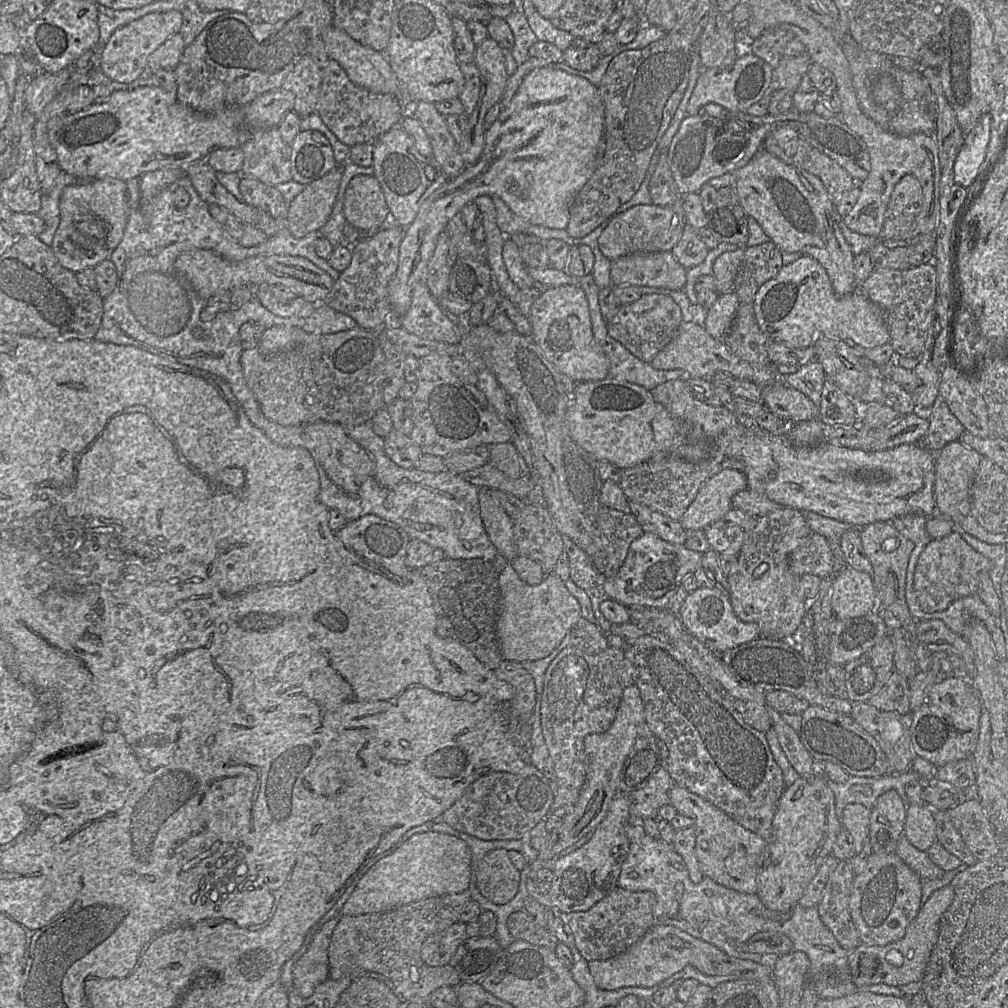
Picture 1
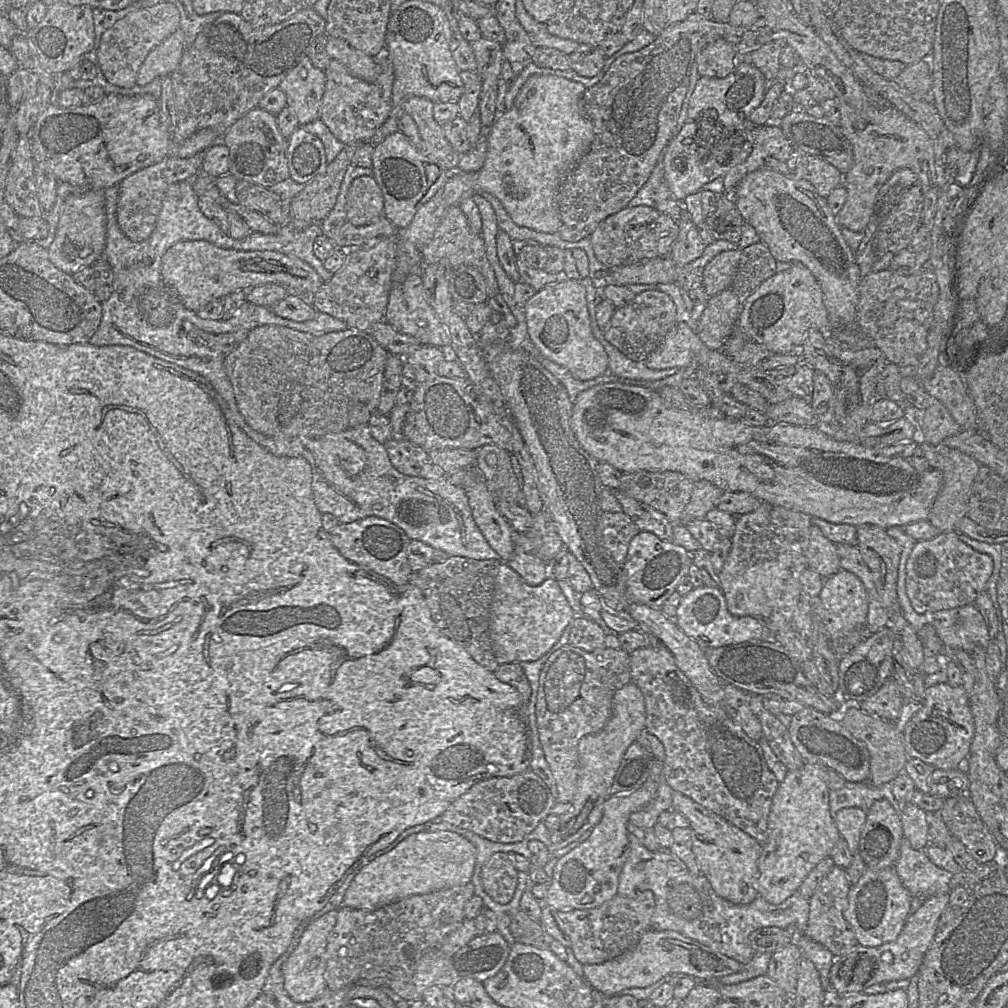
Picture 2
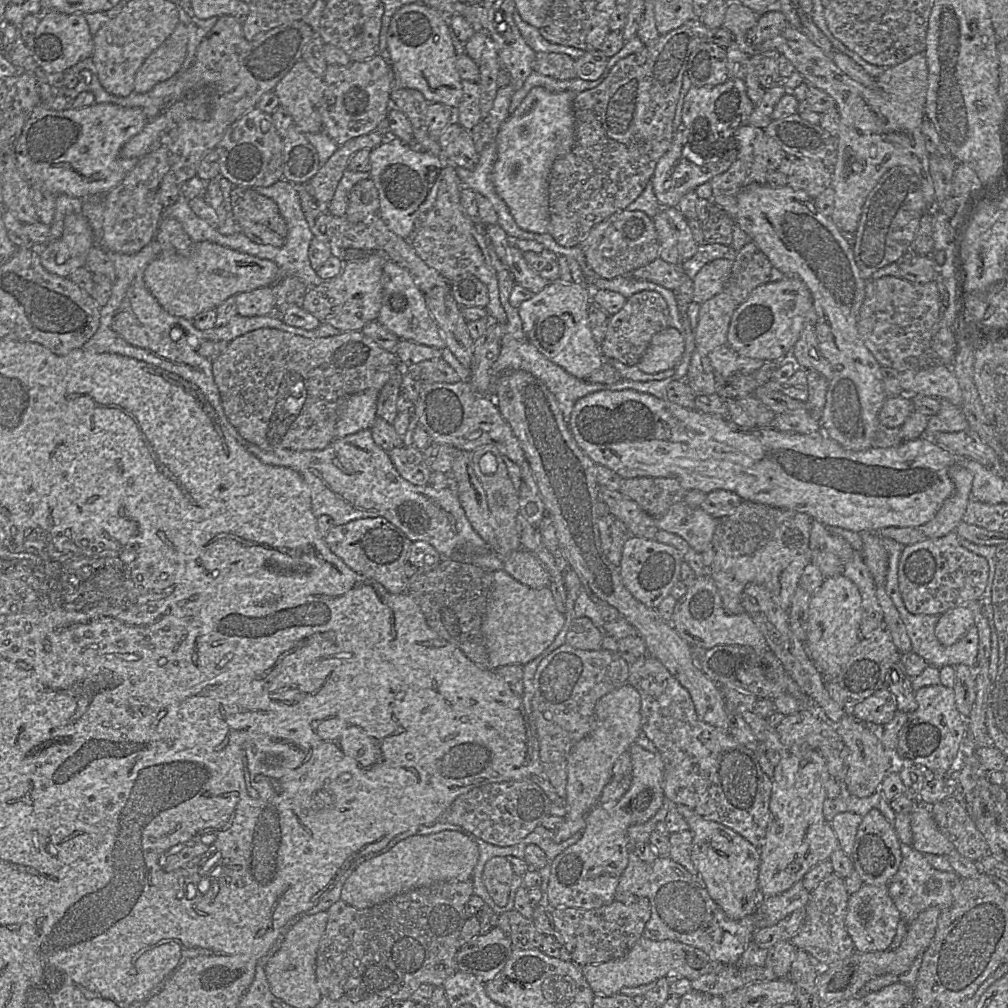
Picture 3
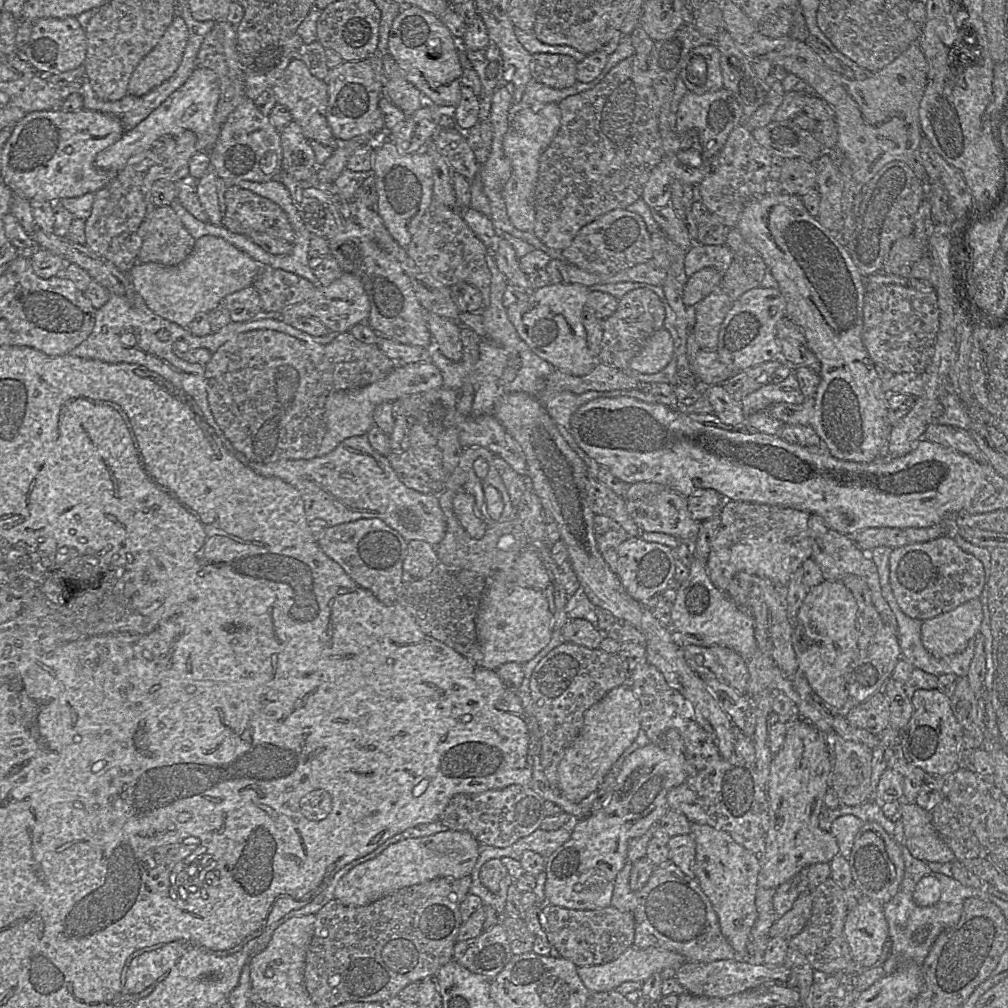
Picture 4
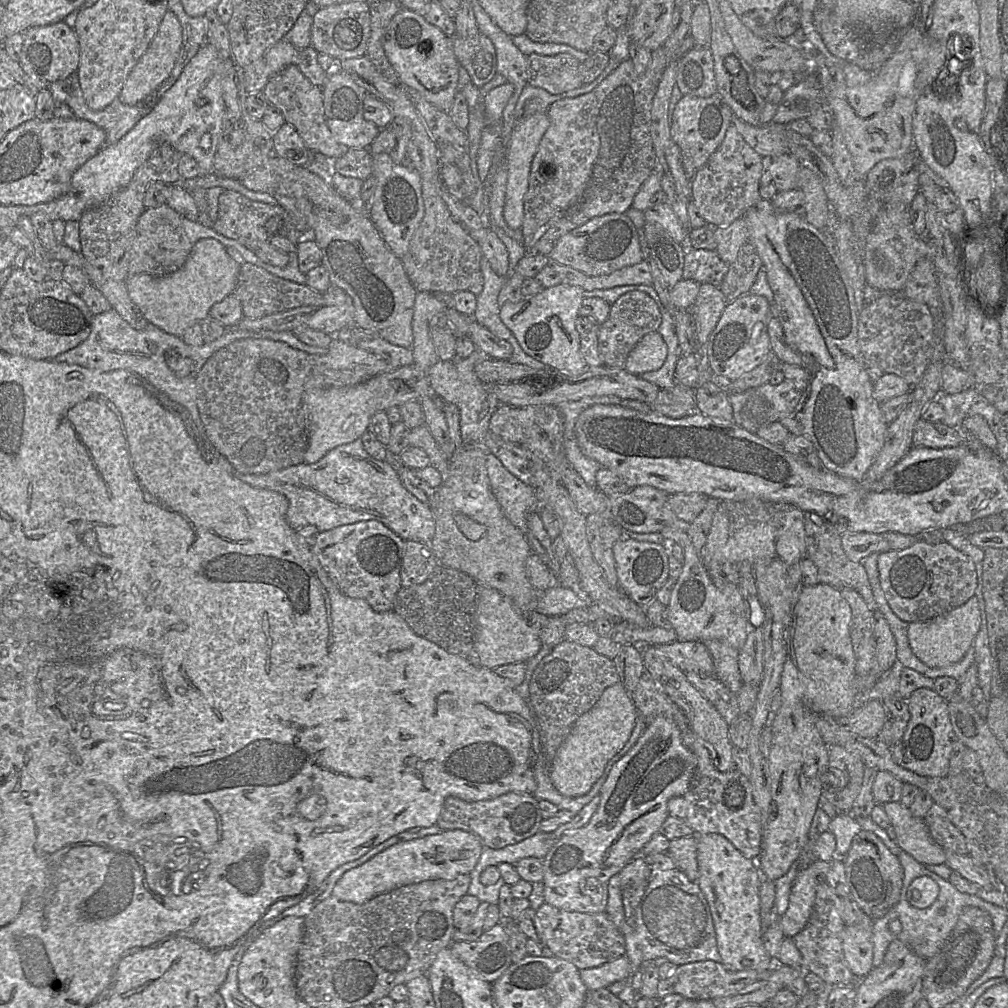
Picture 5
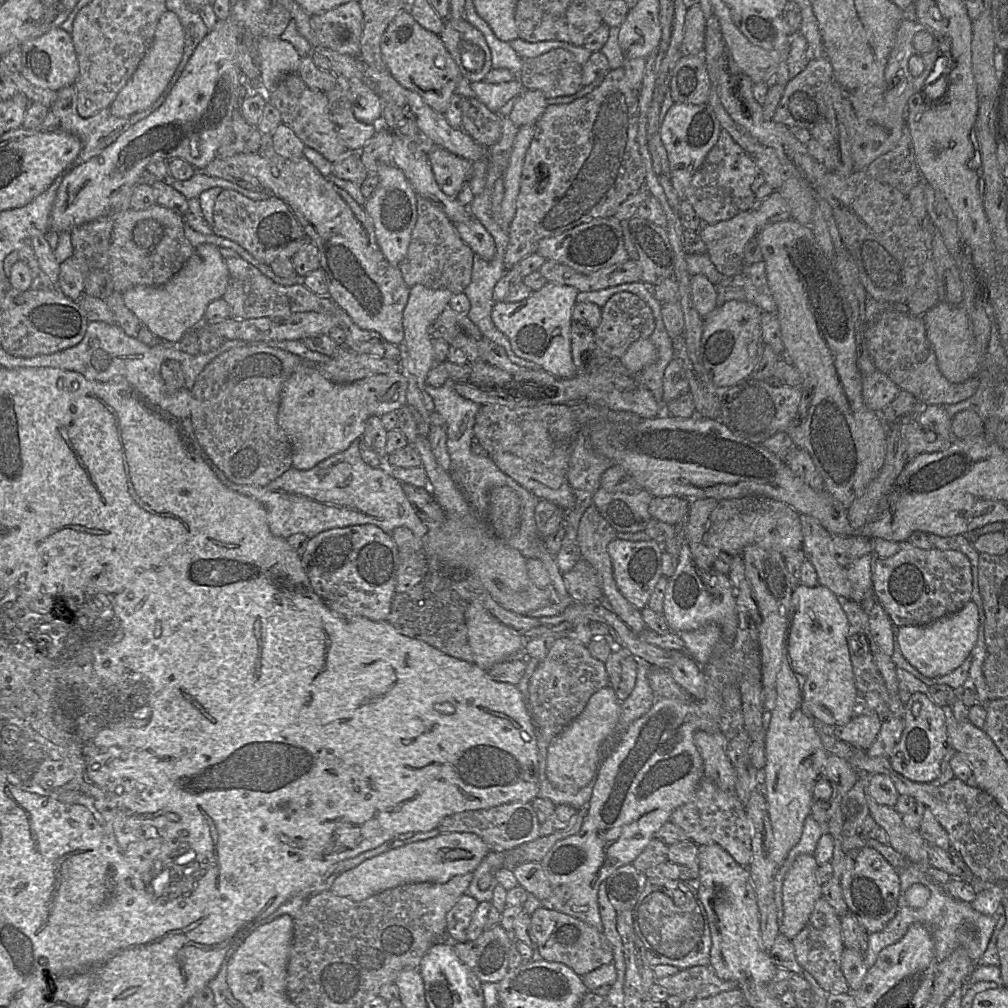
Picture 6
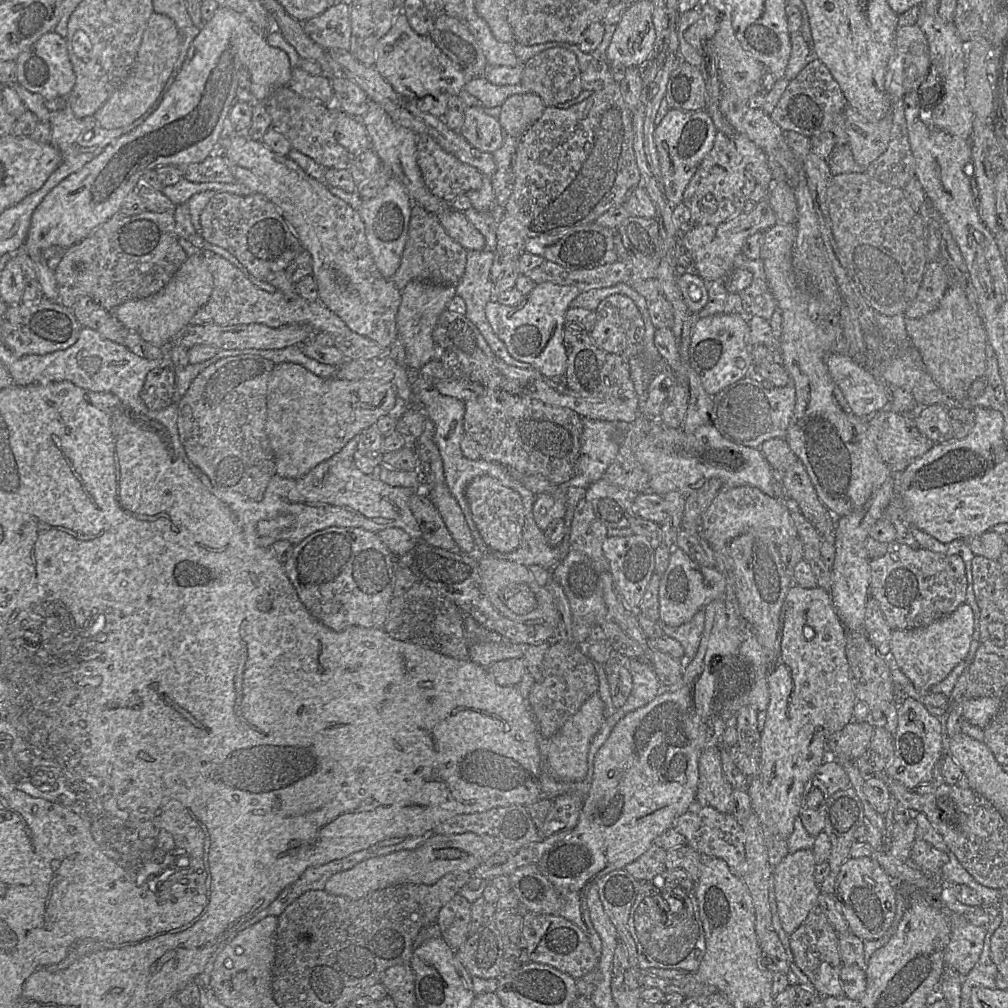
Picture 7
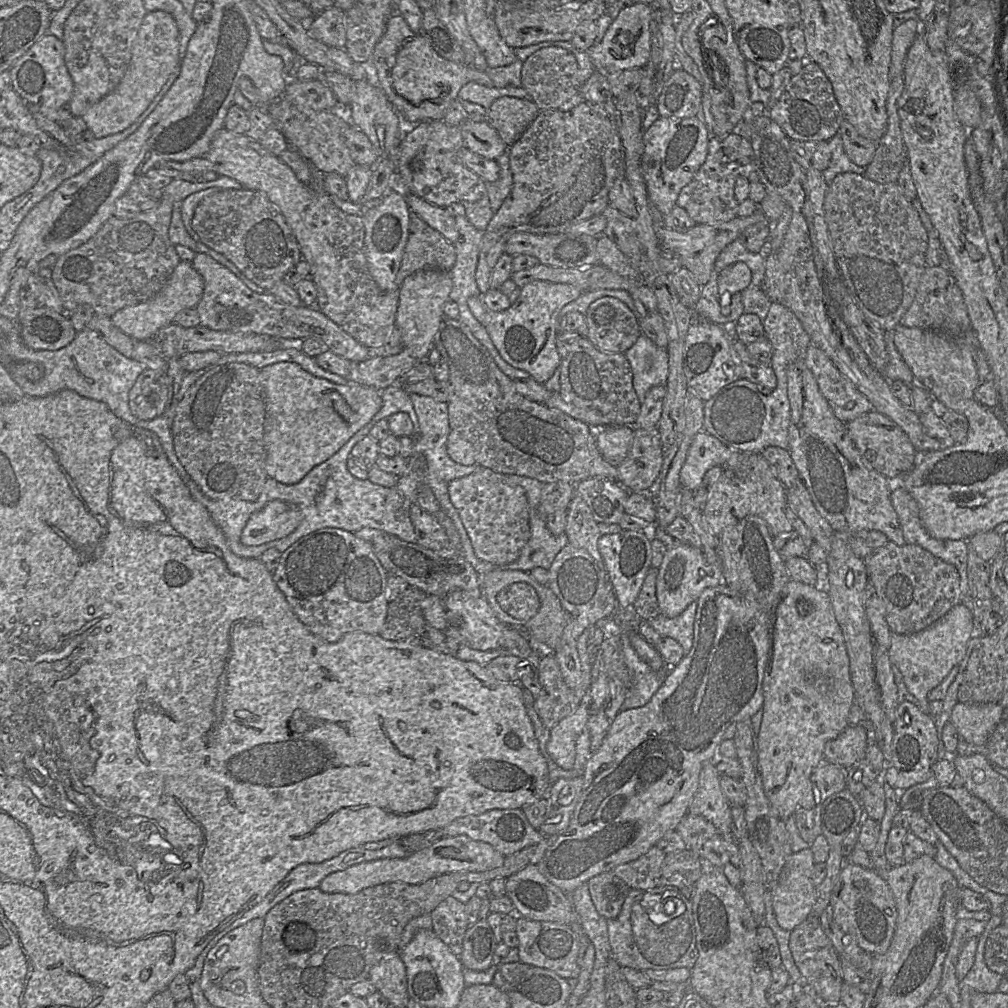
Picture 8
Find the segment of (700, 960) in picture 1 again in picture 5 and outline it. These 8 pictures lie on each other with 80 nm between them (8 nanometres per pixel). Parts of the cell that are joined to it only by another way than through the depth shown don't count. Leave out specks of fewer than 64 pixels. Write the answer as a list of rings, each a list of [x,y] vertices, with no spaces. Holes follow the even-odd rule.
[[[623,955],[598,967],[581,969],[579,974],[588,990],[597,990],[629,978],[631,965],[628,957]]]

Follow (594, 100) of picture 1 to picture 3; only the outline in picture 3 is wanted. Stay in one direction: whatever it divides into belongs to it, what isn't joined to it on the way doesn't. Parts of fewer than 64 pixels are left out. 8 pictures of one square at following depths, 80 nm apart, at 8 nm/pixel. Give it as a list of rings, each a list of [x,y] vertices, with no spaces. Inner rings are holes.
[[[534,87],[524,97],[516,110],[501,125],[496,135],[497,161],[494,167],[496,193],[507,205],[515,223],[523,230],[544,234],[549,227],[548,187],[551,168],[555,160],[567,154],[575,141],[573,101],[576,92],[565,90],[551,92],[543,87]]]

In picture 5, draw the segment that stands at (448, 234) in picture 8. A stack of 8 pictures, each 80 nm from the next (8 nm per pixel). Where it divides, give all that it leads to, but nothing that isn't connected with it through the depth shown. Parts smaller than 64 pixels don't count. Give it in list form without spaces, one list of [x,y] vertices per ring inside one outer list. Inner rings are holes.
[[[483,227],[479,230],[467,230],[479,244],[483,257],[488,260],[492,269],[499,275],[507,275],[509,254],[505,244],[499,239],[492,228]]]

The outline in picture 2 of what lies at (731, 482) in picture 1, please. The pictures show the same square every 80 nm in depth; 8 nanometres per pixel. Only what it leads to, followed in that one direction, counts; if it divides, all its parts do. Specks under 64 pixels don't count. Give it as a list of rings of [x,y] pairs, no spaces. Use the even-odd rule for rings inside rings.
[[[708,480],[696,481],[690,501],[681,515],[681,523],[705,517],[708,512],[716,508],[718,500],[724,492]]]

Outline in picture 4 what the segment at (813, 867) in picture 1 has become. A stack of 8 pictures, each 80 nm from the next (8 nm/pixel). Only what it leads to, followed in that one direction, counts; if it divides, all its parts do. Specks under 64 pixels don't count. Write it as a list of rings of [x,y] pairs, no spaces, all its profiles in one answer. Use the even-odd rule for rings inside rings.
[[[793,718],[788,723],[789,727],[784,743],[781,749],[774,754],[770,763],[767,782],[769,827],[761,854],[755,854],[760,861],[757,883],[758,887],[762,888],[776,889],[802,868],[821,862],[830,863],[833,857],[839,853],[836,838],[830,831],[822,830],[818,823],[831,770],[830,748],[825,740],[825,735],[801,718]]]

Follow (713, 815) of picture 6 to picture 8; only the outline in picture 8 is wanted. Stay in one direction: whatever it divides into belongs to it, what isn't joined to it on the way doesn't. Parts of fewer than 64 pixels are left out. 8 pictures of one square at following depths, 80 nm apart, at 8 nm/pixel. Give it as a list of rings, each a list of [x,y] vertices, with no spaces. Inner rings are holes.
[[[687,813],[676,827],[686,849],[697,854],[705,863],[720,868],[729,883],[740,888],[742,862],[738,844],[730,834],[722,834],[702,816]]]

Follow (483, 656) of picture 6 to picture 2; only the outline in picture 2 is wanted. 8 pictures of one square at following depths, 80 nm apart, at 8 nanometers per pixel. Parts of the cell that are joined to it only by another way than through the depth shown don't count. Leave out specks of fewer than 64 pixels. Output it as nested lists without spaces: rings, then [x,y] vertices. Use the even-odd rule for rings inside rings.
[[[506,562],[501,563],[496,576],[490,615],[490,636],[499,665],[540,659],[559,641],[574,618],[574,611],[558,580],[553,576],[548,577],[541,585],[532,587]]]

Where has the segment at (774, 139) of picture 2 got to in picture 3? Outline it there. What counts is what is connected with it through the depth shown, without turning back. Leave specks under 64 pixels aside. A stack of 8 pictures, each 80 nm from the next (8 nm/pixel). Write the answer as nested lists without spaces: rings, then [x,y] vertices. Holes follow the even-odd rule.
[[[749,124],[739,127],[734,132],[733,138],[737,144],[738,152],[735,161],[725,172],[714,176],[709,184],[712,188],[711,200],[713,204],[735,220],[738,193],[751,184],[766,184],[768,172],[777,170],[786,153],[774,139],[765,134],[762,128]]]

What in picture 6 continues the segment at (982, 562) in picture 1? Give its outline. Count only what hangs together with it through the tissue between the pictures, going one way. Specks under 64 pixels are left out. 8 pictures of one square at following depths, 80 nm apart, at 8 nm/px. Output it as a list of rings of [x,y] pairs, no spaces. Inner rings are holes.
[[[908,541],[900,542],[899,551],[887,558],[875,558],[872,571],[873,597],[889,616],[895,628],[927,625],[959,611],[971,600],[972,570],[966,555],[956,550],[920,549]]]

